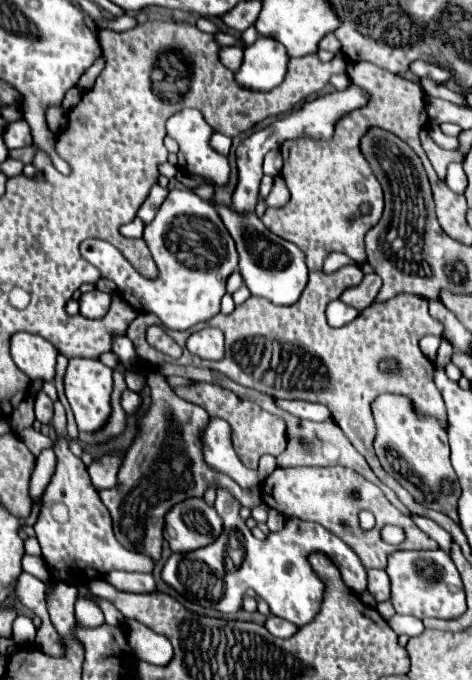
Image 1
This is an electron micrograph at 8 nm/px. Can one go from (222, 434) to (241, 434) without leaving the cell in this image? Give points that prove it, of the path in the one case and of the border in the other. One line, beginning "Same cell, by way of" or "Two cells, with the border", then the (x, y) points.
Two cells, with the border (209, 417), (225, 419), (231, 425), (232, 445), (238, 459), (246, 467), (257, 470)

